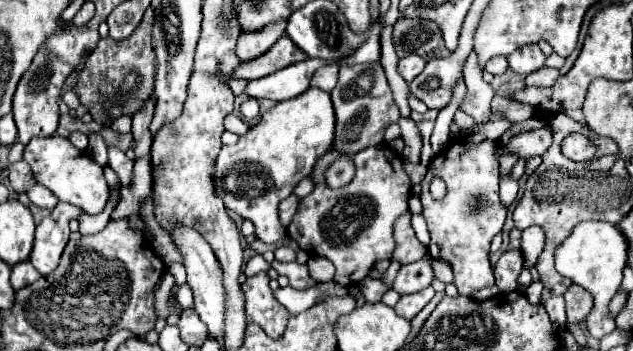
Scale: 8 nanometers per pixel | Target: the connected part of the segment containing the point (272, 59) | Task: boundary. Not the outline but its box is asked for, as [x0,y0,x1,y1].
[233,35,307,81]

